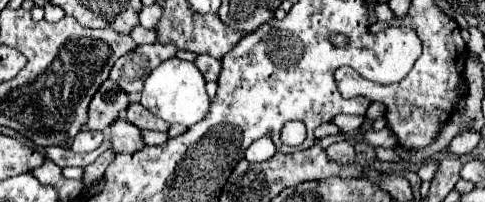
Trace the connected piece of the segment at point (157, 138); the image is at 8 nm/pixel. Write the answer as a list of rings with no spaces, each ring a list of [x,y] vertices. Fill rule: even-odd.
[[[141,131],[141,135],[147,145],[161,145],[167,139],[167,133],[161,133],[161,131]]]

